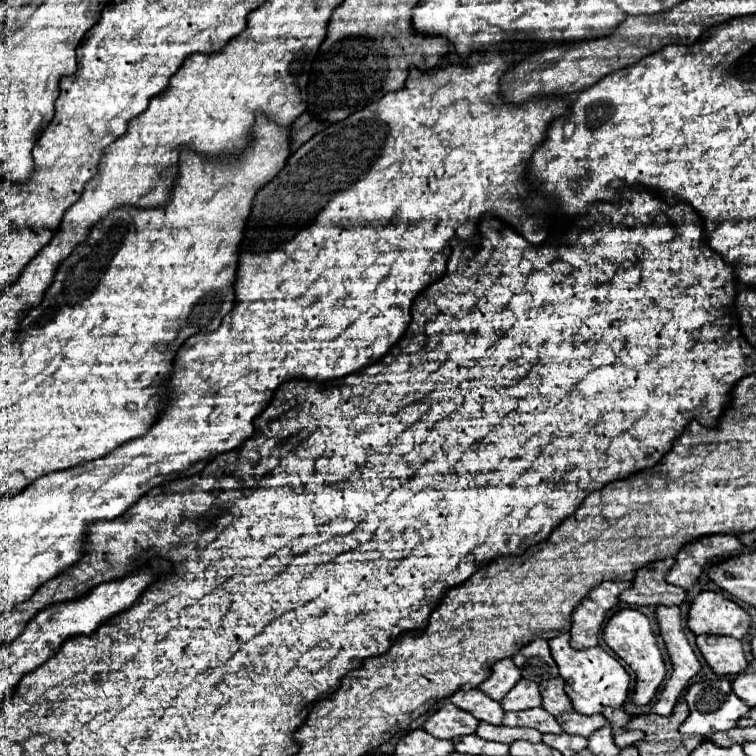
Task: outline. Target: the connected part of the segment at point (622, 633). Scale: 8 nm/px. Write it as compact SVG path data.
M627 607L627 609L621 609L621 611L617 611L617 613L609 619L609 623L607 623L605 631L603 631L603 639L605 639L605 643L607 643L625 663L629 663L629 667L635 671L635 681L637 681L637 685L635 685L633 703L637 703L637 705L647 705L647 703L655 697L655 693L657 693L661 681L663 681L665 675L667 675L667 667L665 667L661 649L659 649L659 645L657 645L657 637L655 637L655 633L653 633L651 621L647 619L645 613L641 613L641 611L637 611L637 609L629 609L629 607Z

